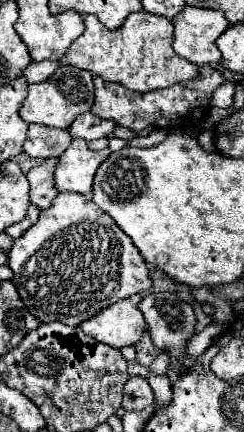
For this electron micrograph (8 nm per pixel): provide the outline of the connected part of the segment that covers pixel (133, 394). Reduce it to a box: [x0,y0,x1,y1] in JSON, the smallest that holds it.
[122,376,154,412]

